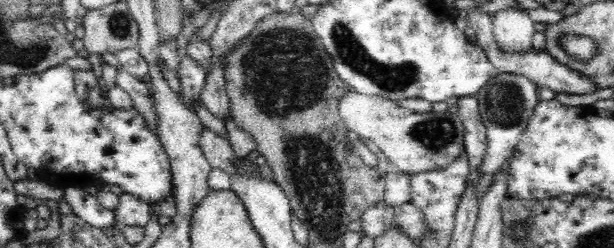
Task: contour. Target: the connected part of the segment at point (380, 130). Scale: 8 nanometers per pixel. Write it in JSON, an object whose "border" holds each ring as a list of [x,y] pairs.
{"border":[[[350,91],[338,101],[338,111],[350,131],[373,141],[388,157],[393,168],[409,174],[444,169],[465,149],[466,128],[460,118],[458,104],[450,104],[446,111],[416,113],[400,106],[397,101]]]}

